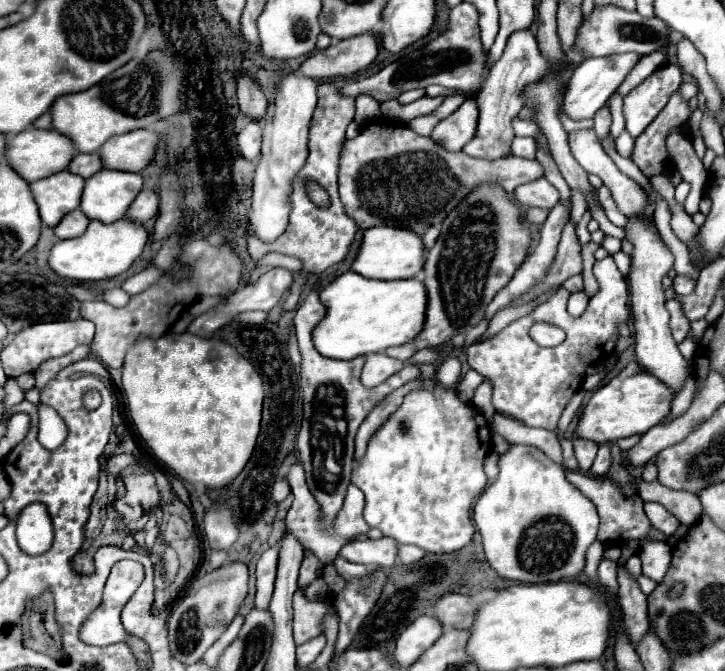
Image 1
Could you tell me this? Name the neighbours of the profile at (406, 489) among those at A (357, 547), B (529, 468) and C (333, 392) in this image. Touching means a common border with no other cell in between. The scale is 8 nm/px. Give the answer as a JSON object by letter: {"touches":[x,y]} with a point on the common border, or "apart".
{"A":{"touches":[393,537]},"B":{"touches":[474,505]},"C":{"touches":[351,471]}}

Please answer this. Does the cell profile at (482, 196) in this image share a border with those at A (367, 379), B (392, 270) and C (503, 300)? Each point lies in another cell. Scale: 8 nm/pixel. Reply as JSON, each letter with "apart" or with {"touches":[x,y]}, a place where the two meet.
{"A":{"touches":[394,358]},"B":{"touches":[423,264]},"C":{"touches":[509,281]}}

